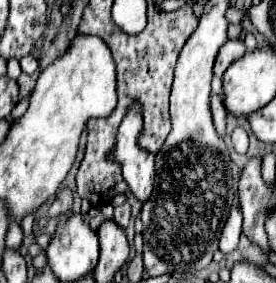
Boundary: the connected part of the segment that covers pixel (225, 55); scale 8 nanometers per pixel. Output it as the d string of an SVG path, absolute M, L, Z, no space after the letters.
M233 39L233 41L225 41L223 43L223 47L219 49L219 53L217 53L217 61L215 61L215 75L217 77L221 77L225 71L227 71L227 67L233 63L233 61L237 61L239 57L243 57L245 55L245 43L241 41L241 39Z

